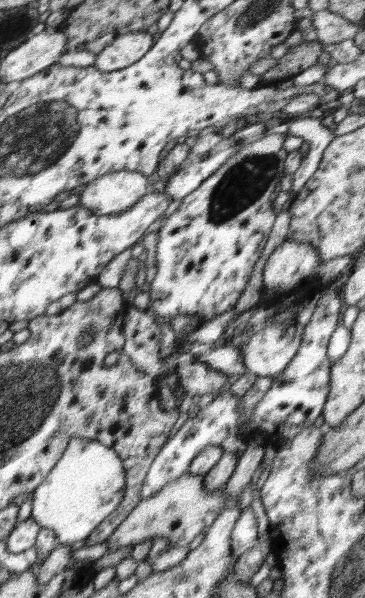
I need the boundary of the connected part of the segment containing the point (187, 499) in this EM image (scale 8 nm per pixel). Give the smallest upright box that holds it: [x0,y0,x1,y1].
[107,474,228,551]

